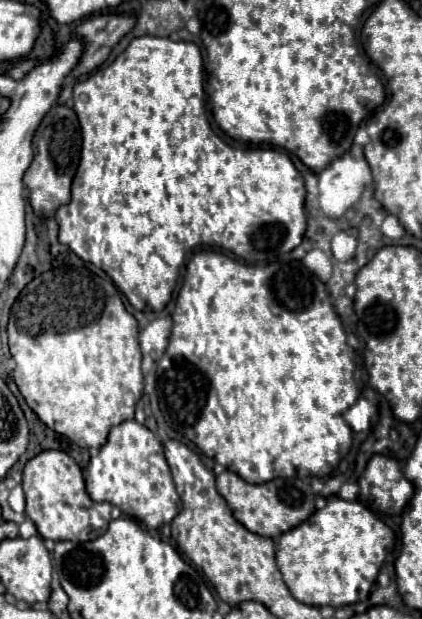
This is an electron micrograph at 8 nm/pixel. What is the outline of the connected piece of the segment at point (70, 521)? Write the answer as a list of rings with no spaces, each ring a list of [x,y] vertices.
[[[46,450],[34,456],[24,468],[22,488],[26,492],[26,516],[36,524],[42,538],[88,542],[108,530],[112,506],[108,502],[98,504],[86,494],[80,466],[62,450]]]

